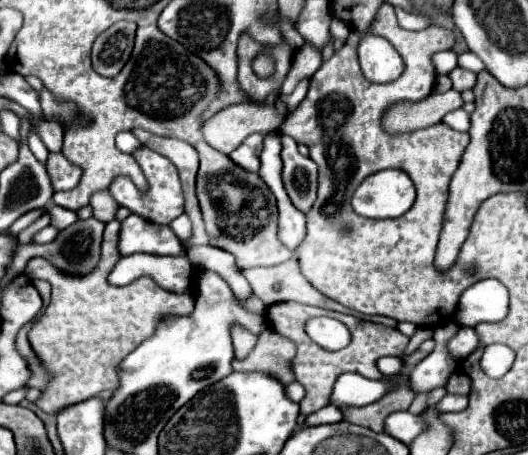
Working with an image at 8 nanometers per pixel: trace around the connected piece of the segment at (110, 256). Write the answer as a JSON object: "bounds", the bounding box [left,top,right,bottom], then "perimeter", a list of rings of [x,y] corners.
{"bounds":[23,219,195,413],"perimeter":[[[117,219],[109,221],[105,225],[99,269],[95,269],[95,273],[91,273],[91,277],[67,277],[67,273],[59,273],[43,257],[33,257],[23,271],[23,275],[27,275],[29,279],[45,279],[51,283],[51,303],[45,309],[45,313],[41,315],[41,319],[37,319],[33,329],[29,331],[29,341],[35,349],[35,353],[39,355],[43,365],[53,373],[49,389],[43,391],[37,401],[37,407],[47,413],[57,413],[59,409],[63,409],[67,405],[75,405],[79,401],[91,399],[105,389],[115,391],[119,387],[121,361],[131,351],[135,351],[147,337],[153,335],[157,321],[165,315],[187,315],[187,313],[191,313],[191,309],[195,305],[195,285],[189,285],[189,289],[183,293],[165,291],[150,277],[141,277],[135,280],[135,283],[125,285],[125,287],[109,285],[107,275],[109,275],[109,271],[113,271],[115,263],[121,259],[121,253],[117,248],[119,229],[121,229],[121,221],[117,221]]]}

